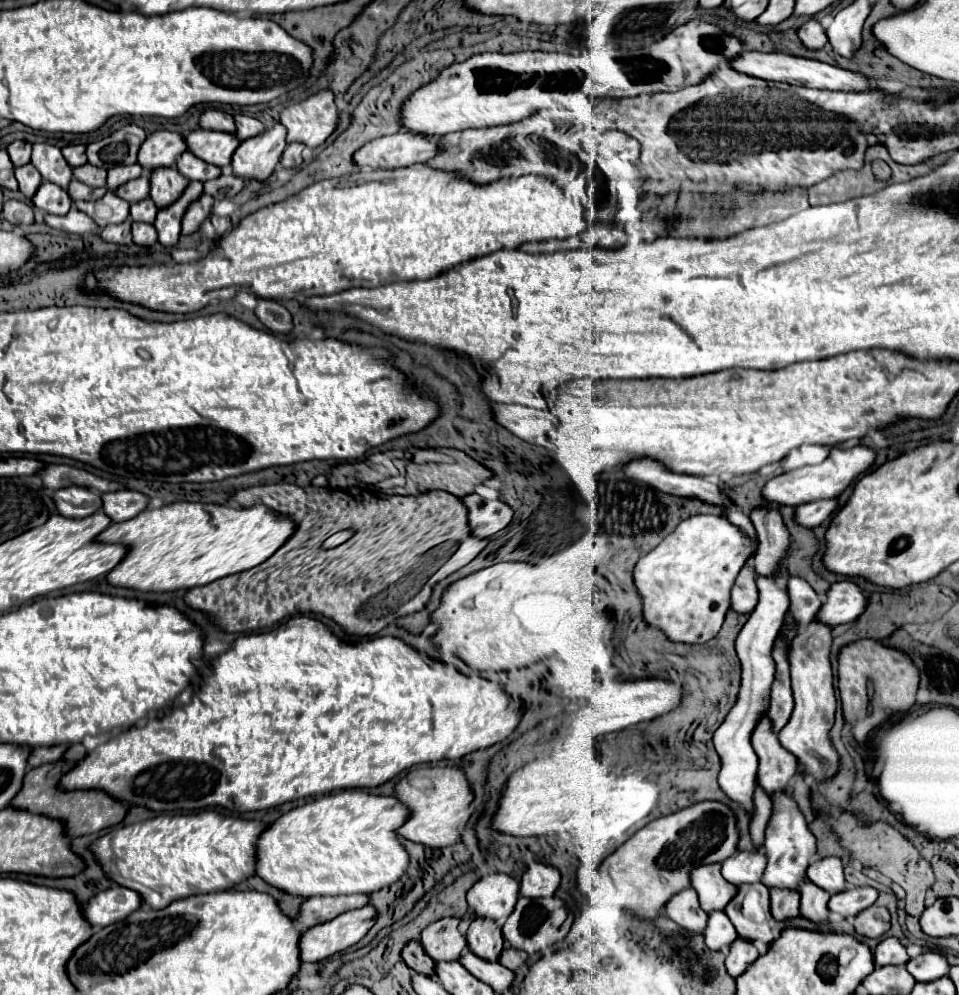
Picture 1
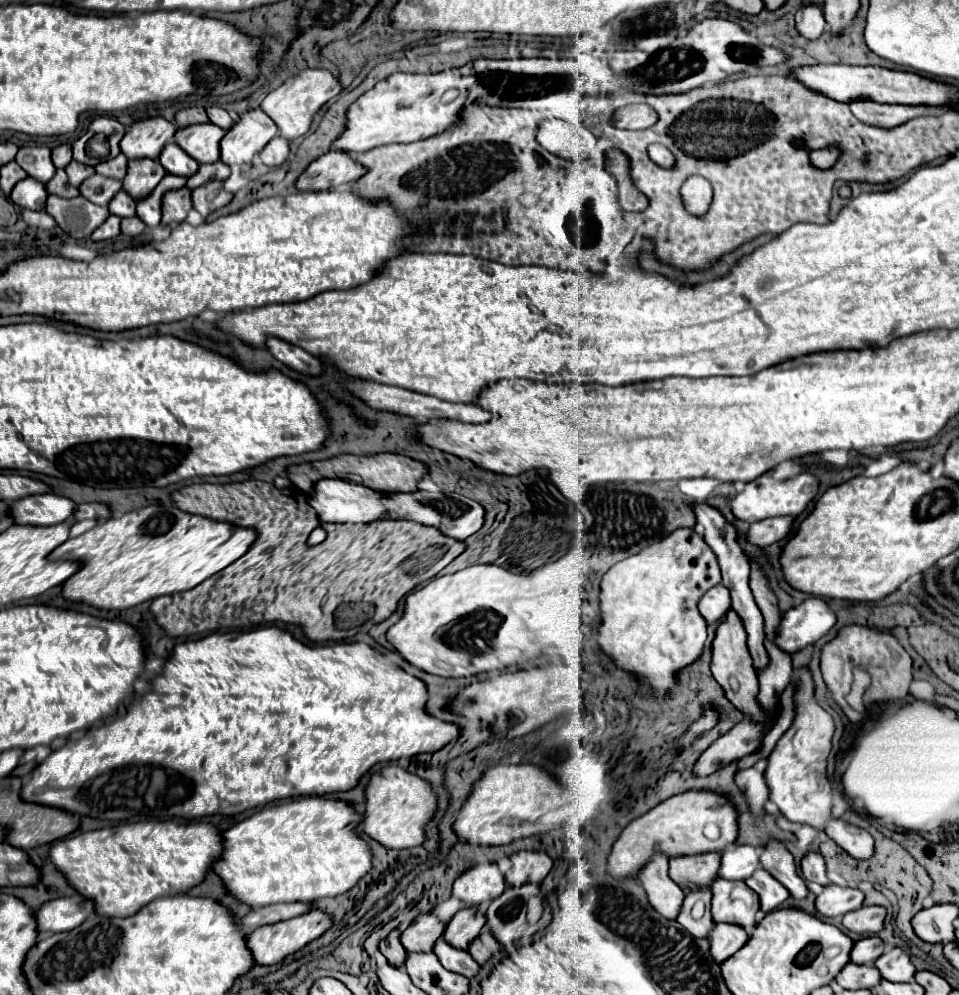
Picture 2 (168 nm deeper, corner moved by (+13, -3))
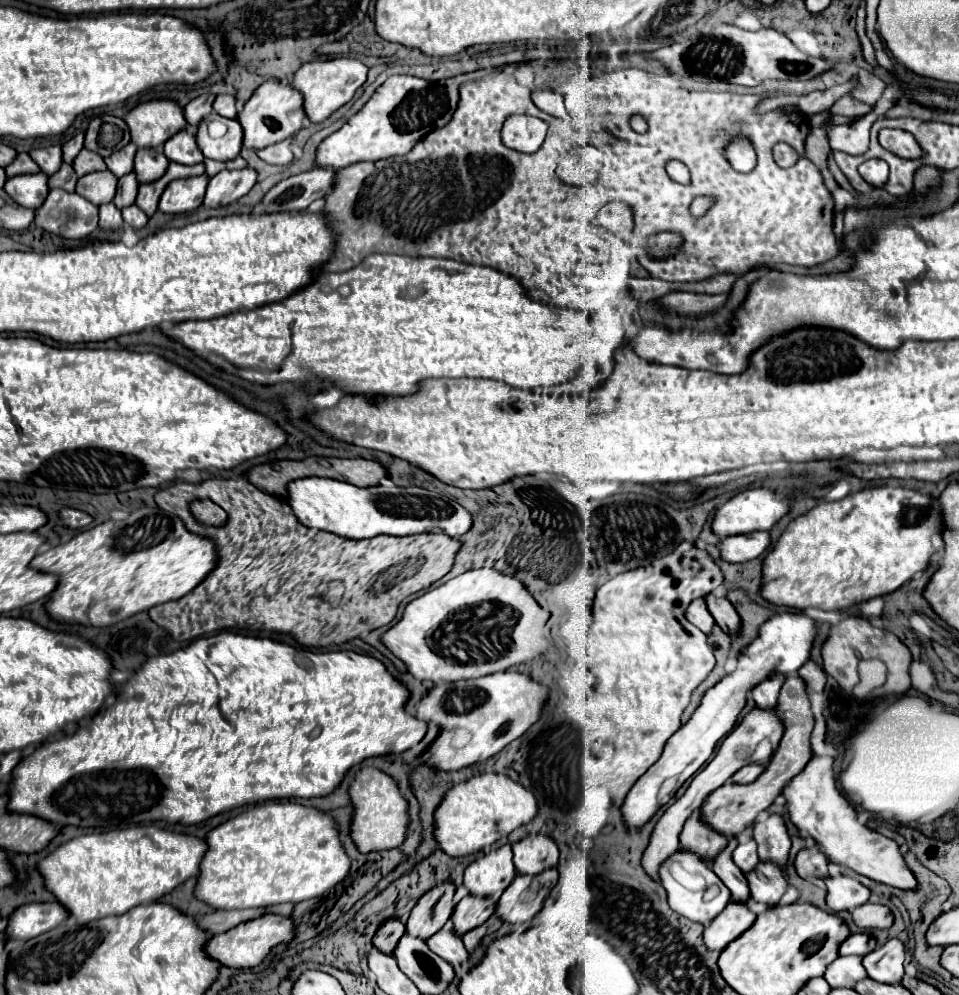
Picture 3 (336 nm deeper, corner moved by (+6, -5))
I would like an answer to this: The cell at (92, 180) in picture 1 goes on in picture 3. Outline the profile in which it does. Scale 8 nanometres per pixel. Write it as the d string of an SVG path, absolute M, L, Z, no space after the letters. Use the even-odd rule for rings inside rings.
M82 149L80 155L74 159L72 167L76 169L78 177L82 177L82 175L92 173L92 171L104 171L106 169L106 163L104 163L104 159L98 153L88 151L88 149Z

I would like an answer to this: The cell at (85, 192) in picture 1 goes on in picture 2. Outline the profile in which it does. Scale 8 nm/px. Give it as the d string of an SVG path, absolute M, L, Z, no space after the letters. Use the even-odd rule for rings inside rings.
M57 169L55 177L45 185L45 189L47 189L47 193L57 195L57 197L69 197L69 193L67 193L67 175L65 175L65 171L63 171L63 169Z

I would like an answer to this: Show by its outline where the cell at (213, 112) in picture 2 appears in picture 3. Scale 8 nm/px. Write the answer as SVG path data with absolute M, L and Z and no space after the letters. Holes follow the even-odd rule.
M218 95L214 101L214 111L222 117L228 119L236 119L238 111L236 111L236 99L232 95Z

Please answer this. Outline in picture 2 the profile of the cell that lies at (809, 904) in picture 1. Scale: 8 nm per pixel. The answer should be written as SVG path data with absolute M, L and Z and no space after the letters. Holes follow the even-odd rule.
M783 843L765 845L763 853L761 853L761 865L773 877L777 877L777 881L781 885L785 885L785 889L791 893L793 899L805 899L809 895L809 889L807 889L805 881L797 875L793 855L785 849Z

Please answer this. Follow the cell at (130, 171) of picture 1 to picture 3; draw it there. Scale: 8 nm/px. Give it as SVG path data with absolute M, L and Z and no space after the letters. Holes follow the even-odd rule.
M128 143L126 147L122 147L120 151L112 153L110 157L106 157L106 165L108 169L116 175L116 177L122 177L126 173L130 173L134 169L134 153L136 153L136 145L134 143Z

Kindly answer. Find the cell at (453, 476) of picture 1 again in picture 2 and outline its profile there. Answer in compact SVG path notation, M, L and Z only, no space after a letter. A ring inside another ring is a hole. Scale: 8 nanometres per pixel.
M379 453L375 457L357 457L357 455L339 455L327 461L313 461L313 463L301 463L291 465L287 469L287 477L293 481L295 487L299 487L305 493L313 493L313 487L321 479L357 479L365 487L379 491L379 493L413 493L417 491L419 481L429 473L427 465L423 465L417 459L397 455L397 453Z

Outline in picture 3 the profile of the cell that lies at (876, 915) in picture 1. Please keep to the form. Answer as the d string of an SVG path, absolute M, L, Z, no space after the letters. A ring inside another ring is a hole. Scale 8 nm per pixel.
M864 903L854 909L852 913L854 923L860 929L888 929L894 921L892 911L886 905L874 905L874 903Z

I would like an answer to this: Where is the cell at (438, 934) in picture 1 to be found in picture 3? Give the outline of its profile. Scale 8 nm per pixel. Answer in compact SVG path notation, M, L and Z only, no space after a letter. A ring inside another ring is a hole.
M444 881L432 887L428 893L424 893L418 899L416 907L410 911L406 933L426 941L430 935L440 931L454 911L454 901L452 901L454 891L456 891L456 885L450 881Z

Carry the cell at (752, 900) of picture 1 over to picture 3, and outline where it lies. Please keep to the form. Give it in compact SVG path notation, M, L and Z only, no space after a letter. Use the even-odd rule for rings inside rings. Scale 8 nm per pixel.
M732 837L728 841L728 845L712 861L712 871L730 889L732 899L736 899L736 901L748 901L750 899L750 895L748 895L748 881L744 879L744 873L732 863L732 851L736 849L736 845L738 845L738 839Z

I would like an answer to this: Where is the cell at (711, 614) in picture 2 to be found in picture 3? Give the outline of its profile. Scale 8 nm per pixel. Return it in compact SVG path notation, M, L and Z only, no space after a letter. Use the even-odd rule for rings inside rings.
M694 599L692 603L690 603L690 607L686 609L686 619L694 625L694 627L698 627L700 631L704 631L706 635L712 631L712 627L714 627L714 619L712 619L712 615L708 613L708 609L704 607L704 599Z

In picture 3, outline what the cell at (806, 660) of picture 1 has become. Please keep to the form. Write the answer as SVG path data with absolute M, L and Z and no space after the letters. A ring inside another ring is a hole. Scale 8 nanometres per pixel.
M812 757L808 761L808 767L804 767L804 771L796 775L796 779L788 783L788 787L784 787L782 795L788 799L786 809L788 809L790 821L800 831L806 831L816 843L822 845L824 855L828 857L830 863L848 867L858 875L864 875L868 879L874 879L878 883L884 883L896 889L904 889L904 891L916 889L918 885L916 877L908 869L896 841L860 825L856 819L854 807L836 789L832 757Z

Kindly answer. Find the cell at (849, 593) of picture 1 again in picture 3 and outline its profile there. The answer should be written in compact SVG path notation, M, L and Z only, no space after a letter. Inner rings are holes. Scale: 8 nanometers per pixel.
M780 613L760 627L760 635L740 653L736 669L704 693L700 707L666 741L662 757L634 783L622 805L622 819L626 827L638 829L646 825L656 815L656 811L664 807L676 795L676 791L704 765L704 761L712 755L716 743L724 735L728 735L736 725L736 719L746 705L746 691L750 691L752 687L756 687L760 681L764 681L774 673L782 675L796 673L808 661L814 635L816 635L816 621L810 619L808 615Z

